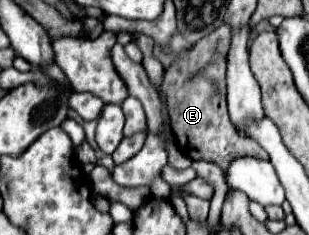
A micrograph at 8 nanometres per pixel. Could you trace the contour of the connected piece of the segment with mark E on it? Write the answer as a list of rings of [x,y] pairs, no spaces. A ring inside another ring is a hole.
[[[220,25],[214,29],[214,33],[206,35],[202,41],[198,41],[190,51],[186,51],[166,73],[162,81],[162,93],[168,97],[168,111],[172,117],[172,129],[176,137],[176,145],[182,155],[190,159],[202,159],[208,163],[218,165],[220,169],[228,169],[230,161],[236,157],[242,157],[244,153],[248,155],[258,155],[258,157],[268,157],[254,141],[248,141],[240,137],[228,117],[228,103],[226,103],[226,55],[230,51],[230,37],[232,37],[232,27],[230,25]]]

